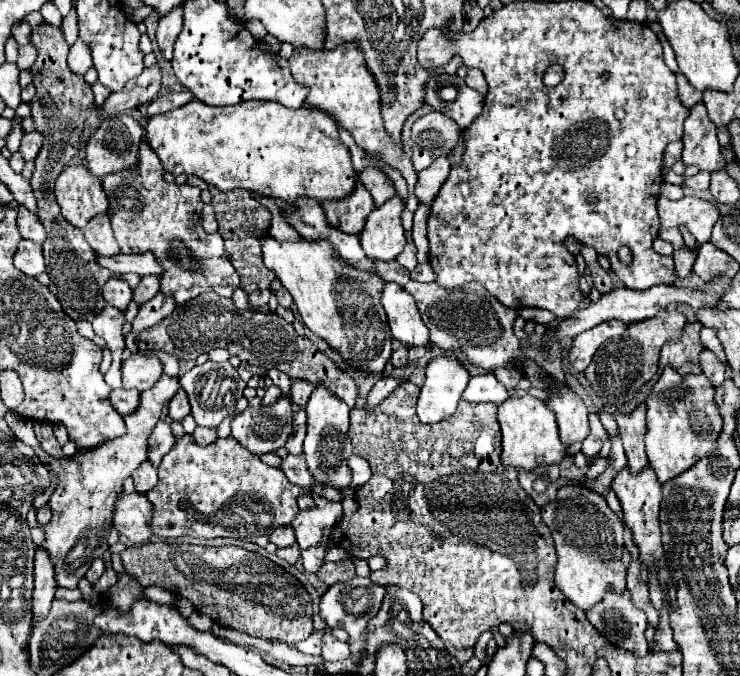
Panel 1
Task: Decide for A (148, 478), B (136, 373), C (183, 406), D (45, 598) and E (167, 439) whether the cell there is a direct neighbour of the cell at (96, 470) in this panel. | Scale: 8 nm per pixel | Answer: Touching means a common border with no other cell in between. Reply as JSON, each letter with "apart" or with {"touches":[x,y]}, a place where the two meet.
{"A":{"touches":[137,467]},"B":{"touches":[154,384]},"C":{"touches":[173,395]},"D":{"touches":[52,565]},"E":{"touches":[149,437]}}

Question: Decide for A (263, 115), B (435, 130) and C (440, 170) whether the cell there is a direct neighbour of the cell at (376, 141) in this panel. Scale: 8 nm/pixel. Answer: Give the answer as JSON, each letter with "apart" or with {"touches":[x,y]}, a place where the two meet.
{"A":{"touches":[323,110]},"B":{"touches":[413,165]},"C":{"touches":[415,183]}}

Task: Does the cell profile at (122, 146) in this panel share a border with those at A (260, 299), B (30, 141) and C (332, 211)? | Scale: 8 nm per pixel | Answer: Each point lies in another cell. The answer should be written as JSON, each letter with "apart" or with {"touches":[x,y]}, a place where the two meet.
{"A":"apart","B":"apart","C":"apart"}

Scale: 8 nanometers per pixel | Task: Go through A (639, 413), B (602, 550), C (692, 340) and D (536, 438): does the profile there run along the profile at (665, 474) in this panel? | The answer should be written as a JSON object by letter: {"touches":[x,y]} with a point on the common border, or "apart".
{"A":{"touches":[645,433]},"B":"apart","C":{"touches":[679,373]},"D":"apart"}

